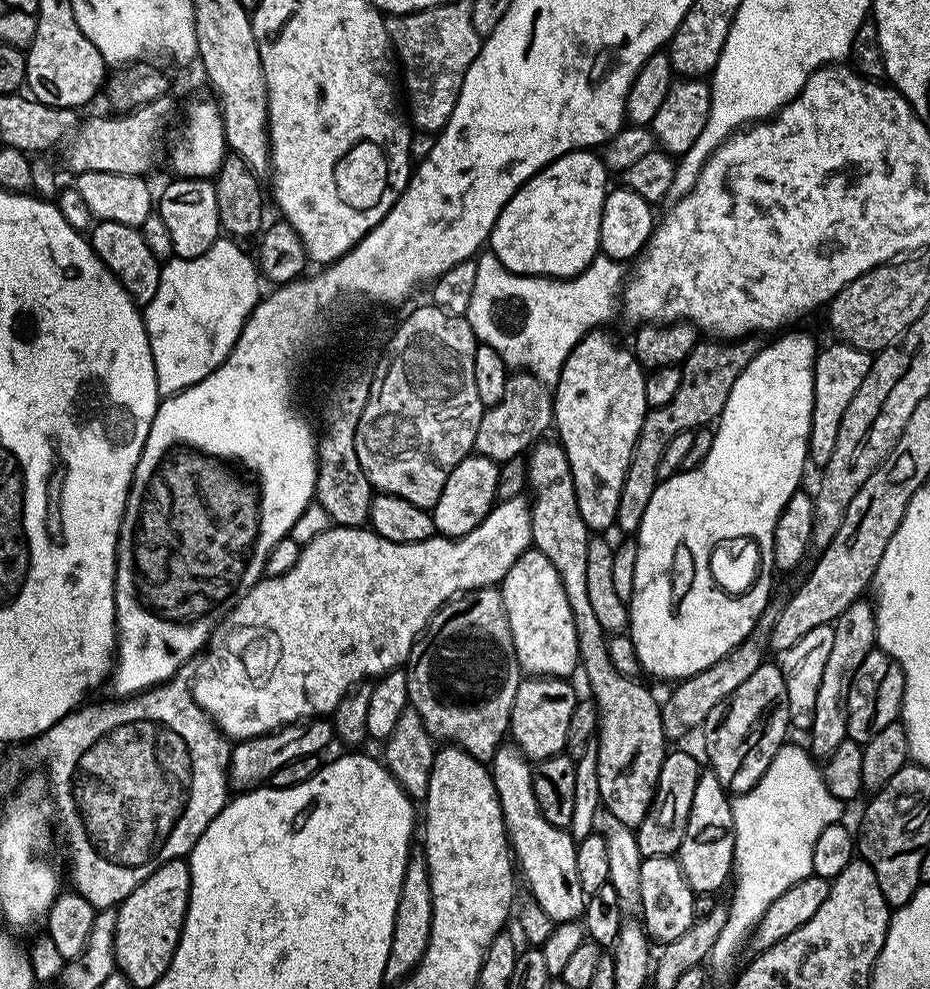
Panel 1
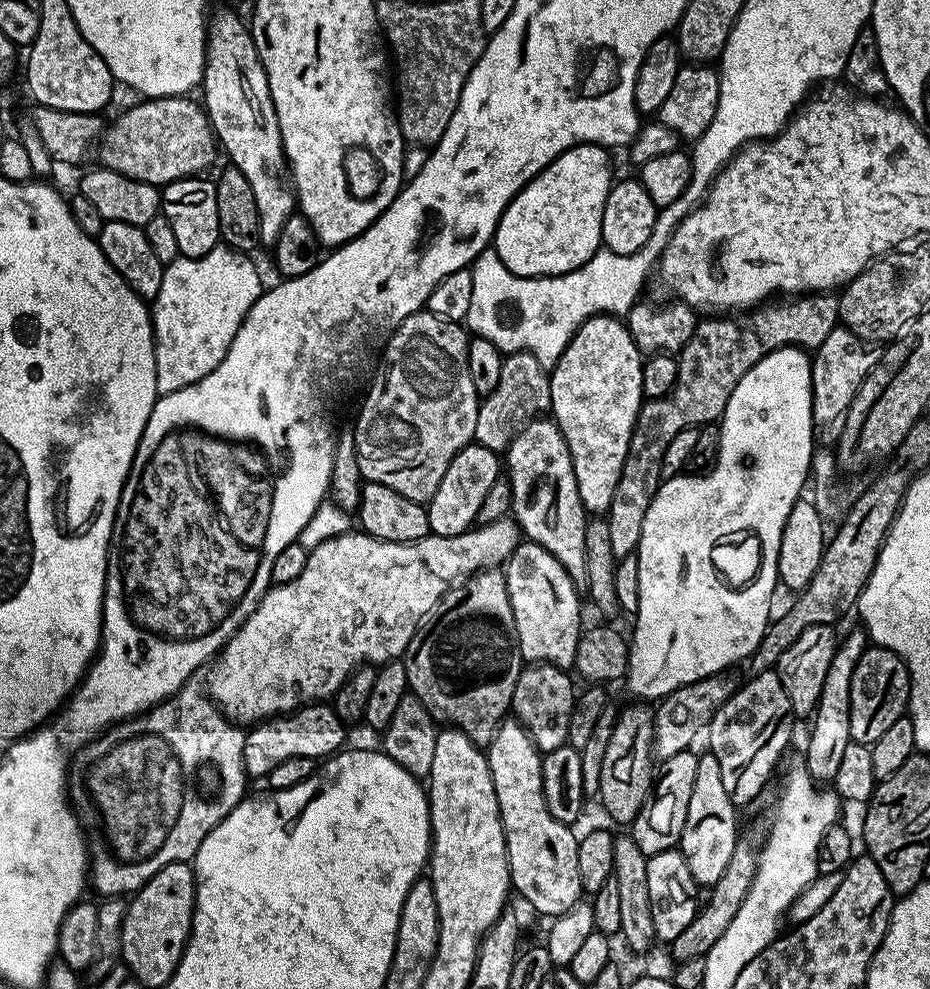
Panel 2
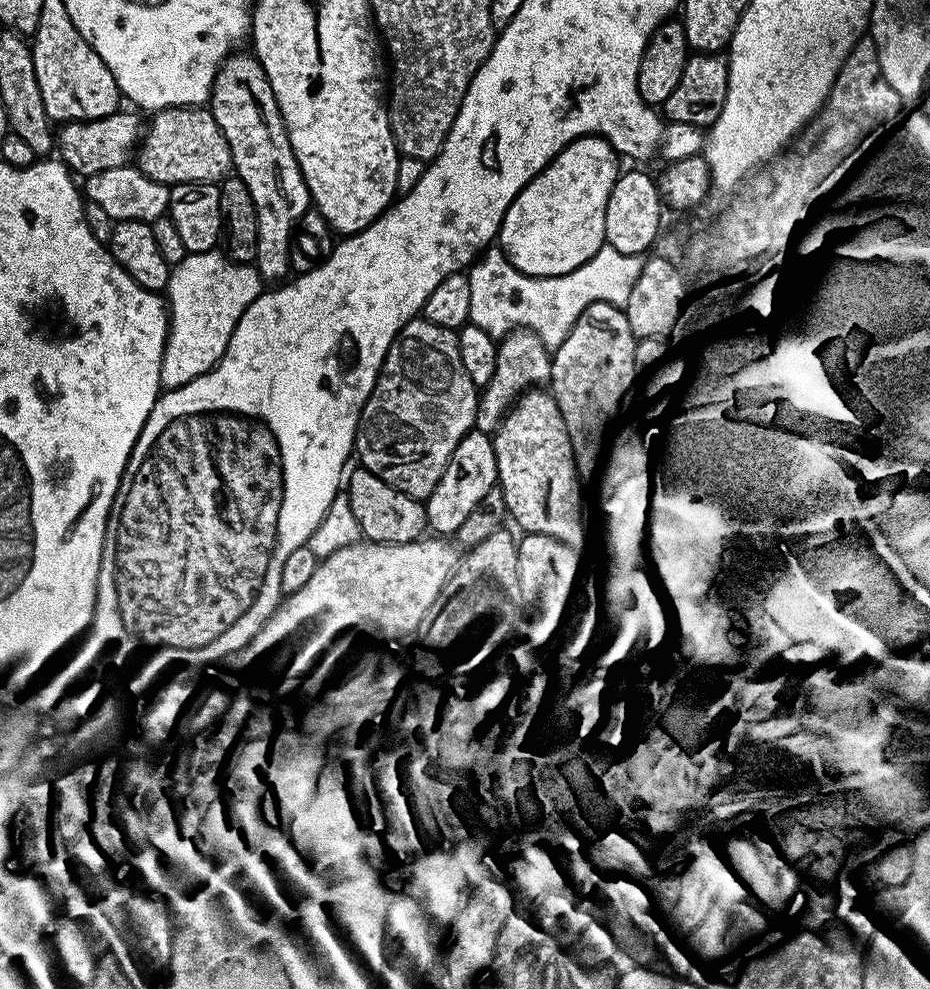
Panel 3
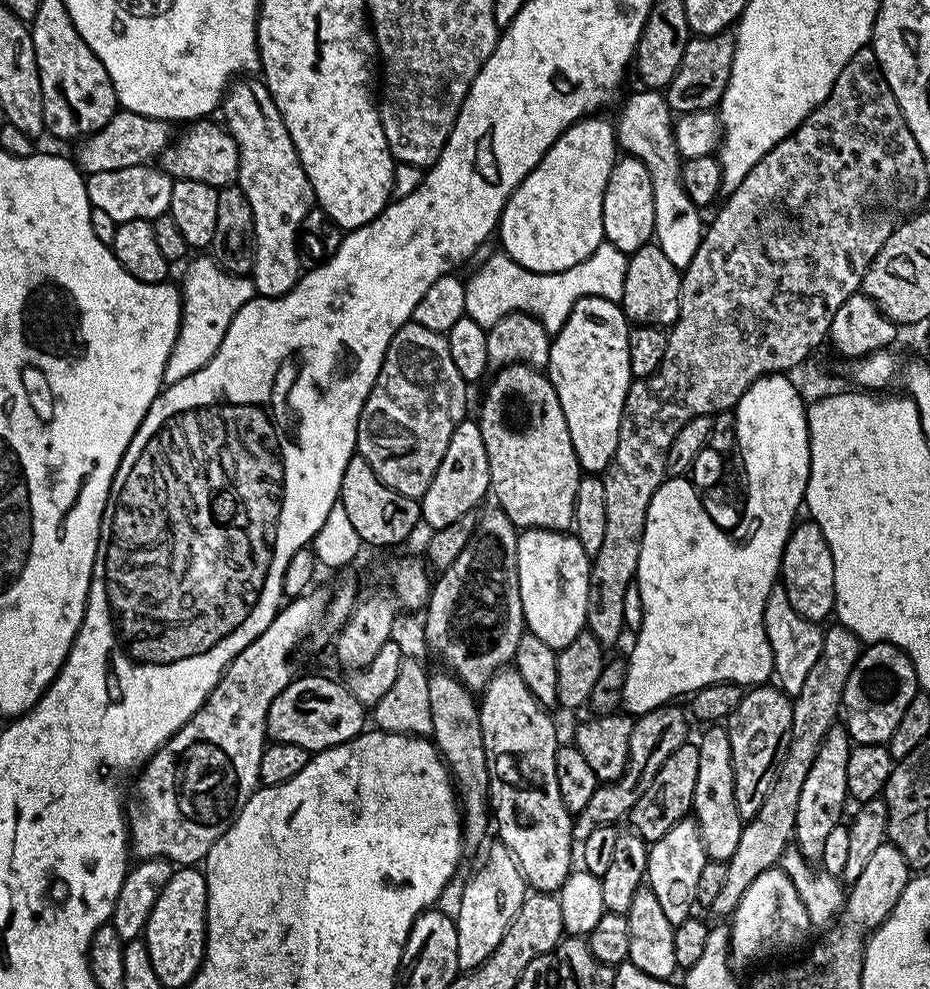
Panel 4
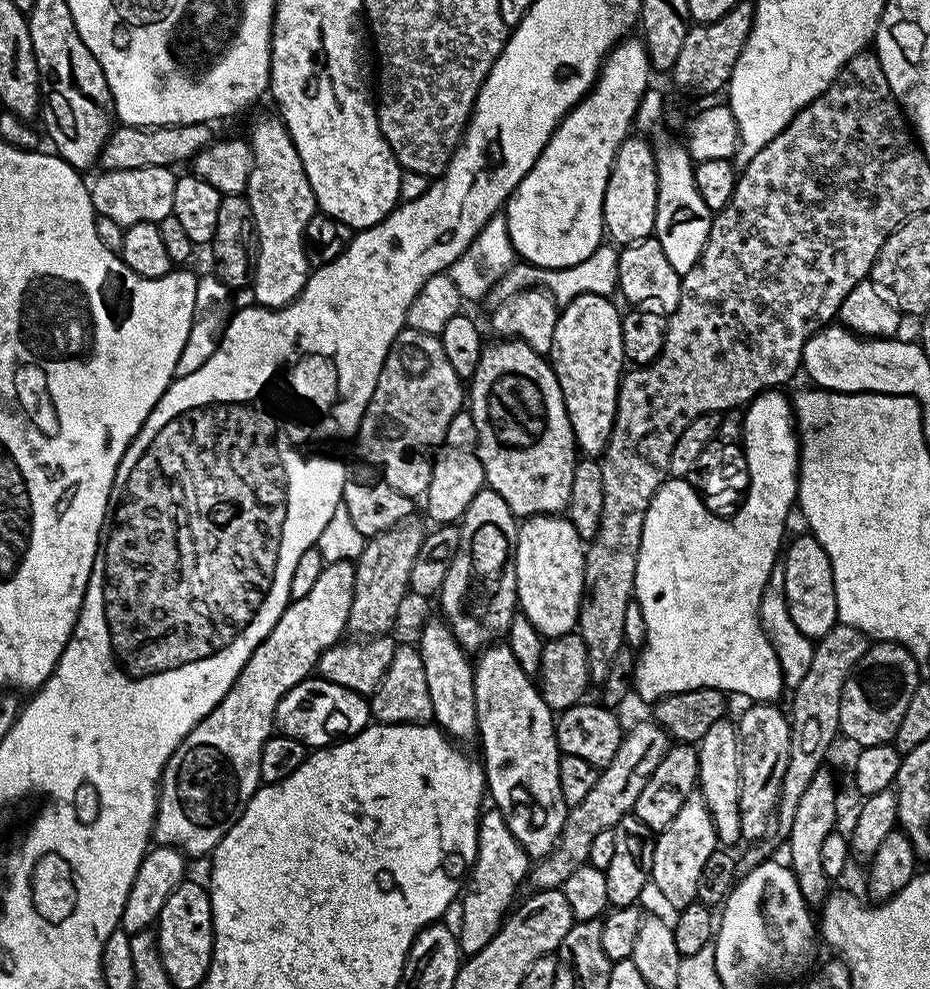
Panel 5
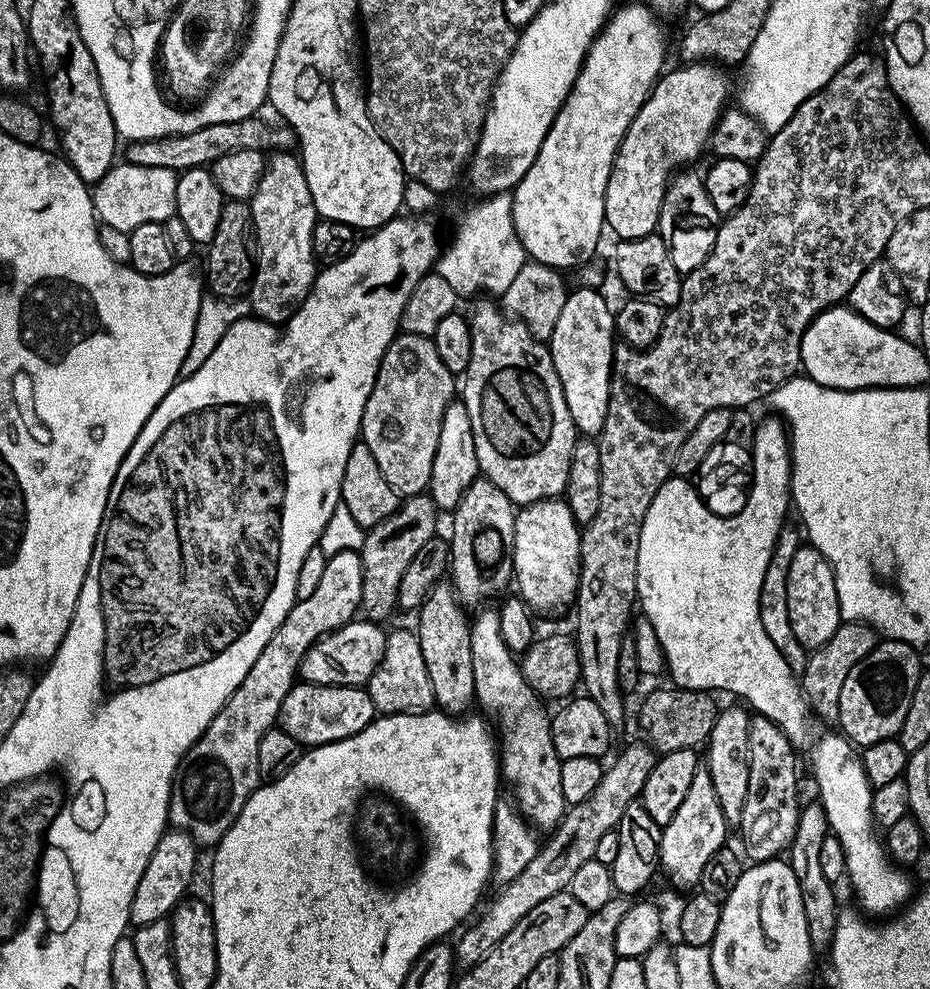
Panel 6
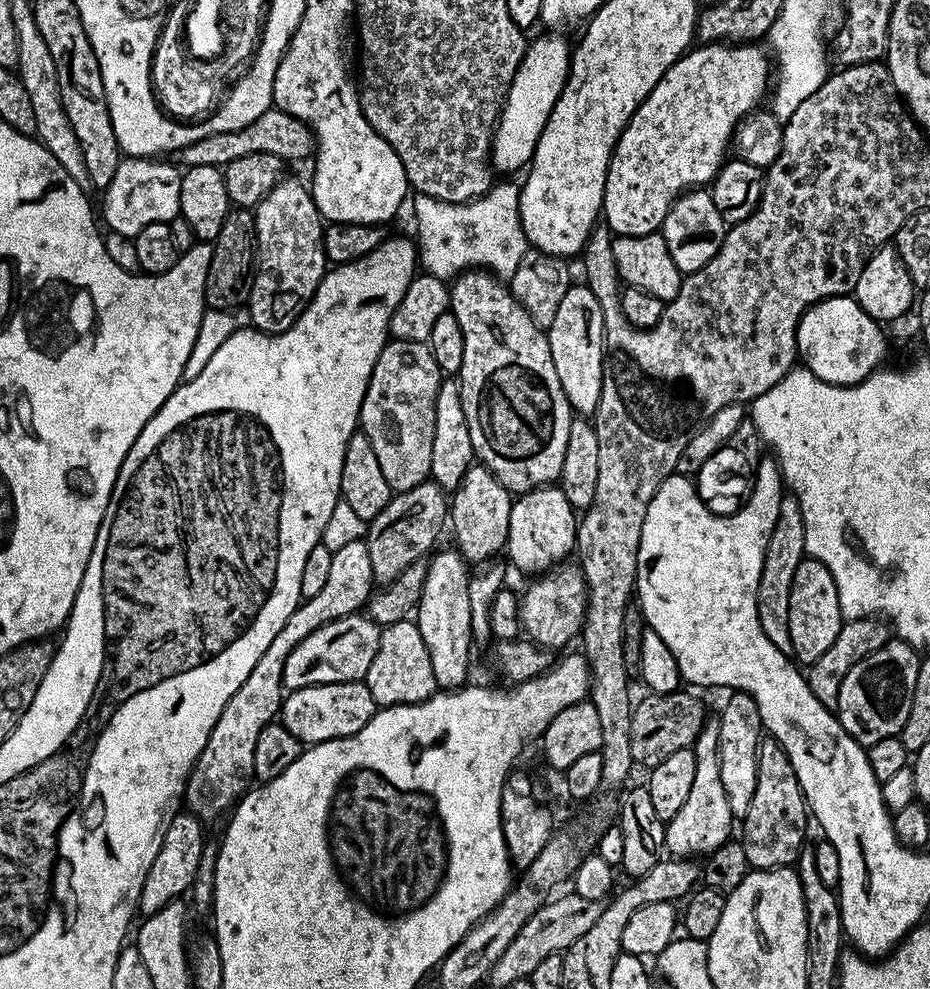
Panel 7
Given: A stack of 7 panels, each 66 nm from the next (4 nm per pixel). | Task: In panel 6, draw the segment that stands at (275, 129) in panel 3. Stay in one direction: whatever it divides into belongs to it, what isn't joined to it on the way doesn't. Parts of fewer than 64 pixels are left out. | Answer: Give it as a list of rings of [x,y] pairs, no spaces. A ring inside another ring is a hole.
[[[280,150],[267,157],[264,173],[250,203],[254,214],[258,249],[256,272],[252,275],[252,287],[250,289],[252,311],[261,320],[283,326],[288,323],[292,313],[300,307],[301,302],[310,294],[312,283],[315,282],[318,271],[318,261],[312,249],[312,235],[318,219],[314,198],[310,198],[310,186],[306,186],[304,165],[291,151]]]

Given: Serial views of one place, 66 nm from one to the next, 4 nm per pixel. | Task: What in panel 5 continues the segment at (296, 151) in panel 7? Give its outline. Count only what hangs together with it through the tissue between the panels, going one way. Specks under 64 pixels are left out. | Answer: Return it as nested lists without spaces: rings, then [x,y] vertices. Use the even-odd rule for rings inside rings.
[[[120,124],[113,127],[108,141],[100,150],[99,167],[106,172],[114,170],[142,170],[150,166],[162,166],[172,168],[176,164],[187,165],[192,157],[198,155],[205,146],[212,143],[214,139],[212,124],[171,124],[170,126],[158,126],[157,128],[135,128],[129,124]]]

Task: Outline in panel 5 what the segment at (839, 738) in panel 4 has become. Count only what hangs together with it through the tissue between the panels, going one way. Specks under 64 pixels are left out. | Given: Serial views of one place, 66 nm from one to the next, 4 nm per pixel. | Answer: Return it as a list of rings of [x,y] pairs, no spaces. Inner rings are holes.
[[[825,766],[814,774],[810,787],[802,793],[798,810],[794,814],[794,826],[786,838],[788,844],[787,863],[798,882],[802,898],[810,906],[823,905],[830,891],[830,878],[822,870],[822,845],[826,843],[826,834],[837,831],[836,824],[836,780],[832,777],[831,767]]]

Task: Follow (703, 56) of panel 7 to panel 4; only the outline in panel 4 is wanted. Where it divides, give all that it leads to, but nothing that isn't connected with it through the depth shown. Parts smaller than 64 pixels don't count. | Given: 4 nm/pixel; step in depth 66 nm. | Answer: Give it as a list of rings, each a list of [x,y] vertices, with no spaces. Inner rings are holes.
[[[625,155],[617,159],[602,198],[602,226],[607,243],[613,244],[622,253],[631,254],[653,239],[654,198],[656,189],[646,166],[640,160]]]

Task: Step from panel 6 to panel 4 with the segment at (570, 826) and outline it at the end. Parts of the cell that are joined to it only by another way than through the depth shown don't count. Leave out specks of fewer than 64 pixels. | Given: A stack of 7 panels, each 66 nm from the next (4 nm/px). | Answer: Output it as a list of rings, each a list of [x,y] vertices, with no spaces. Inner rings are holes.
[[[665,706],[650,710],[644,716],[635,717],[630,734],[630,750],[628,751],[628,761],[624,767],[624,773],[618,780],[601,783],[595,790],[590,803],[583,810],[575,813],[572,822],[572,839],[576,842],[582,842],[590,838],[593,830],[598,830],[607,824],[615,825],[616,820],[623,821],[634,802],[642,798],[642,793],[646,791],[646,786],[654,782],[654,774],[662,770],[662,762],[678,750],[678,746],[689,743],[688,720],[690,716],[687,711],[676,706]]]

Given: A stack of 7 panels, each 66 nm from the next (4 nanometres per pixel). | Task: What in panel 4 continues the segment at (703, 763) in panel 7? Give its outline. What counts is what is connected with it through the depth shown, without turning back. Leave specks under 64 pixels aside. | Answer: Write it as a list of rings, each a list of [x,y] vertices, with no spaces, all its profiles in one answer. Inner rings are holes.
[[[695,819],[680,820],[670,830],[666,830],[662,838],[651,841],[646,884],[662,906],[667,921],[674,926],[686,922],[693,915],[692,907],[698,904],[698,878],[701,877],[705,861],[704,843]]]

